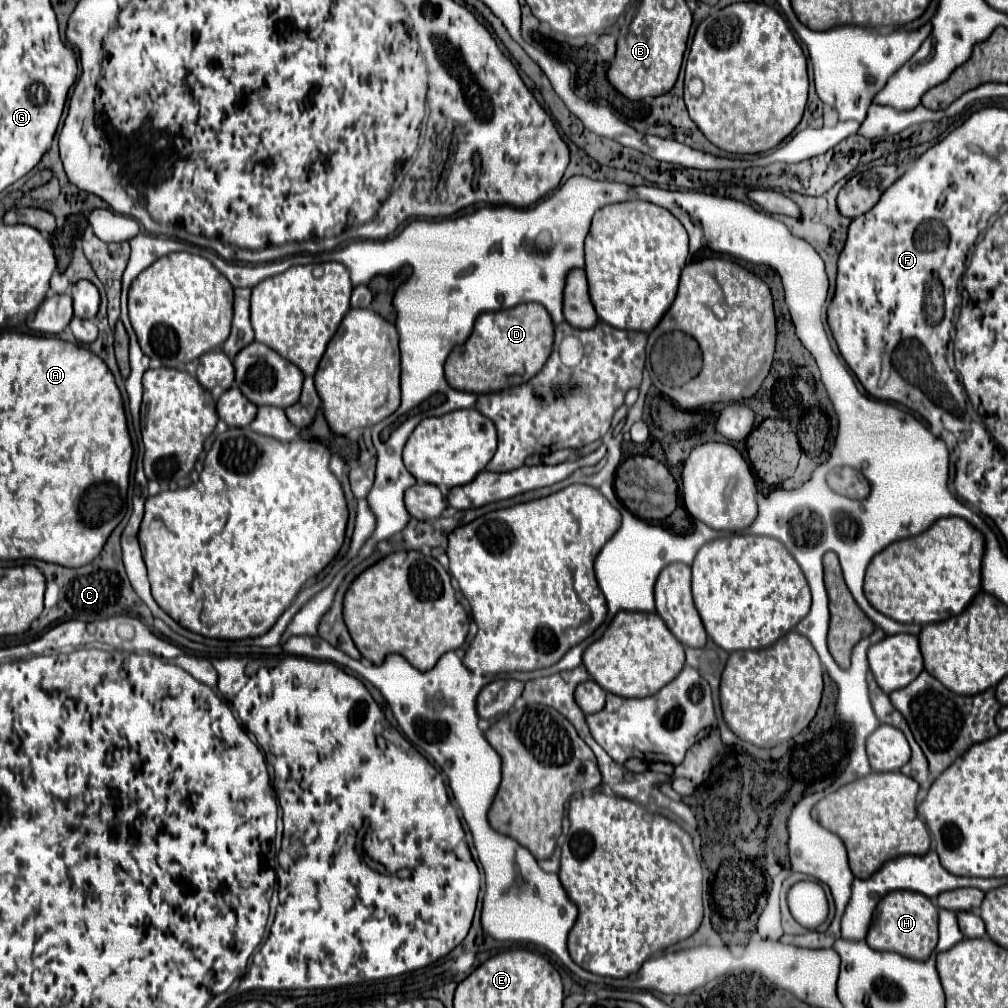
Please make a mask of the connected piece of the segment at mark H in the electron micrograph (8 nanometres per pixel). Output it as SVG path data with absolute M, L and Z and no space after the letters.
M895 890L881 898L875 922L869 928L867 944L875 950L889 950L911 960L927 960L937 946L937 912L939 908L919 892Z

